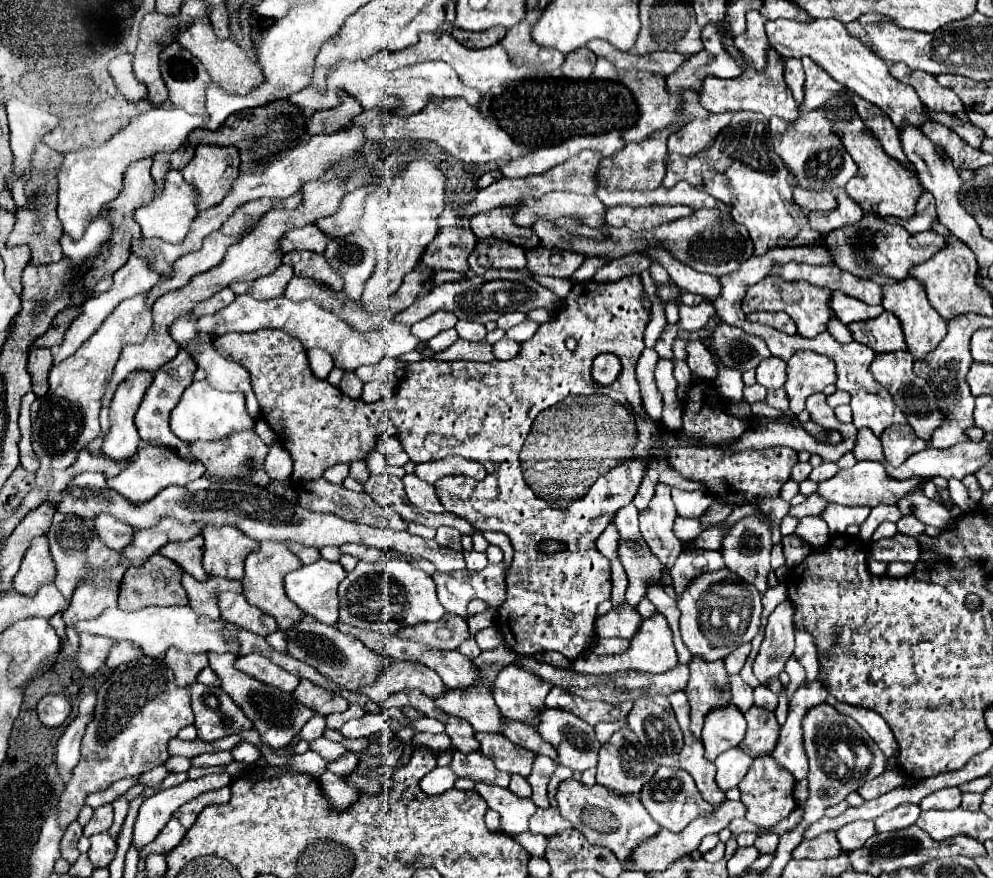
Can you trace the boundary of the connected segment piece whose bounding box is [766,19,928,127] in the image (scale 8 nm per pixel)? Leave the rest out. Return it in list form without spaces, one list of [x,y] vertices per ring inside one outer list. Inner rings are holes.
[[[774,19],[774,21],[766,21],[766,35],[768,35],[770,47],[778,55],[798,57],[798,59],[808,55],[818,67],[822,67],[842,87],[848,87],[862,99],[878,105],[892,119],[896,127],[900,127],[902,123],[912,123],[920,127],[920,123],[928,121],[926,107],[922,105],[914,87],[894,79],[888,71],[888,65],[878,55],[874,55],[868,47],[864,47],[860,39],[850,35],[844,23],[836,19],[814,19],[810,23],[792,21],[792,19]]]

